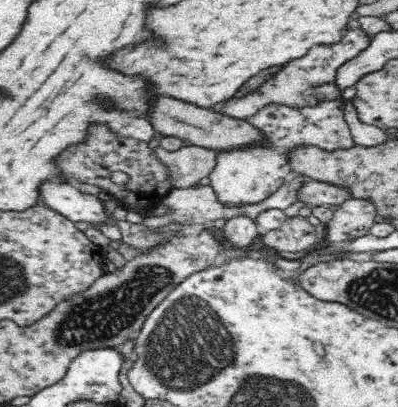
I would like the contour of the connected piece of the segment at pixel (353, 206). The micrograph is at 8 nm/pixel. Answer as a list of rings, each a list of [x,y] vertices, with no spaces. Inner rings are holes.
[[[363,199],[345,200],[335,212],[331,220],[325,224],[327,237],[325,245],[335,242],[355,241],[370,234],[377,209],[371,201]]]

